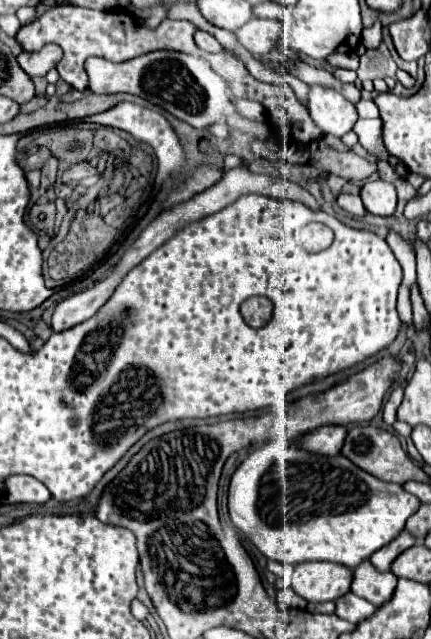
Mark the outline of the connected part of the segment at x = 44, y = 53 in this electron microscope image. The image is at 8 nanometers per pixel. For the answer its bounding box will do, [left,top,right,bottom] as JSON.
[16,46,62,78]

